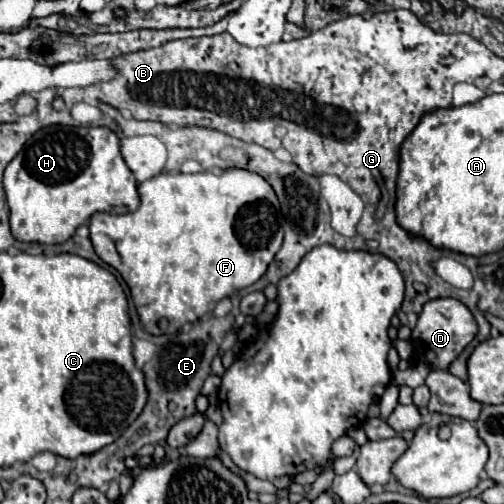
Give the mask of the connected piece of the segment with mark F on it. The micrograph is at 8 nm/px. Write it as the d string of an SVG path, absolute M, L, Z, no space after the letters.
M226 168L222 170L222 174L212 174L212 172L198 172L198 174L170 174L170 172L162 172L146 182L138 184L138 194L140 194L140 206L134 212L128 214L108 214L108 212L96 212L90 218L90 240L92 246L96 250L96 254L110 264L112 268L116 268L122 278L126 280L126 284L130 286L130 294L134 300L134 306L138 310L138 316L146 328L146 332L150 334L174 334L178 332L186 322L196 322L198 318L202 318L204 314L212 312L214 306L222 300L228 298L232 292L248 288L250 284L254 284L268 268L268 264L274 260L276 252L282 246L282 228L278 226L276 214L278 214L278 198L272 190L272 186L256 172L250 170L242 170L242 168Z

